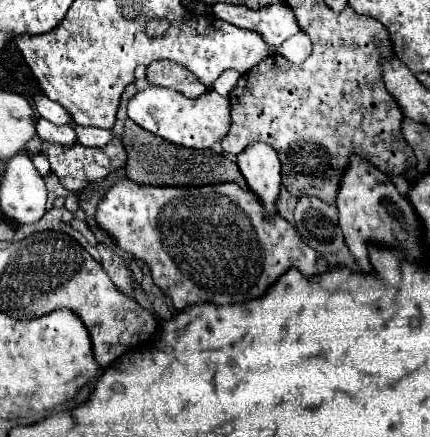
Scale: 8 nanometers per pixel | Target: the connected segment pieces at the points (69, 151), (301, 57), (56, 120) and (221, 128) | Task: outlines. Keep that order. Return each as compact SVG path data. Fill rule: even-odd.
M32 138L28 144L26 144L26 150L30 154L36 154L36 152L44 152L50 160L50 168L52 172L60 178L60 182L72 190L72 192L82 192L88 182L94 182L98 184L102 178L106 178L112 170L118 170L118 168L124 168L126 164L126 152L124 152L124 146L122 146L122 140L120 138L114 138L108 146L104 148L86 148L86 146L80 146L80 144L74 144L74 146L58 146L58 144L42 144L40 138Z
M298 32L296 36L288 38L288 40L278 48L276 54L280 54L280 56L286 58L286 60L290 60L292 64L302 64L302 62L310 56L310 52L312 52L312 42L310 42L310 38L308 38L304 32Z
M36 94L36 96L34 96L34 104L36 104L38 114L40 114L42 118L50 120L52 124L68 124L68 122L72 122L70 114L64 112L64 108L62 108L60 104L48 100L48 98L42 96L42 94Z
M150 86L146 90L136 92L128 102L128 116L142 126L144 130L170 140L172 144L180 144L184 148L212 148L220 142L230 130L230 104L228 98L220 96L214 90L208 90L196 100L182 96L176 90L166 90L160 86Z

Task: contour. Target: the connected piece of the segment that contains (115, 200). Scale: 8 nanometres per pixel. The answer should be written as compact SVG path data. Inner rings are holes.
M128 178L124 180L118 180L112 188L108 188L108 192L102 196L102 200L98 202L98 208L96 208L96 224L100 230L104 230L120 250L124 252L130 252L136 260L142 260L148 264L150 272L152 272L152 278L154 278L154 284L170 296L174 308L178 312L186 310L188 306L192 304L216 304L216 306L224 306L224 304L242 304L242 302L248 302L248 300L254 300L258 296L262 296L280 276L284 276L284 272L288 272L290 268L296 268L300 270L306 278L312 278L318 274L318 268L316 268L316 262L318 262L318 254L306 246L302 242L302 238L296 234L294 226L288 224L282 216L276 216L272 222L264 218L264 208L262 204L258 202L258 198L250 192L250 190L242 190L238 184L230 182L230 184L208 184L208 186L140 186Z

